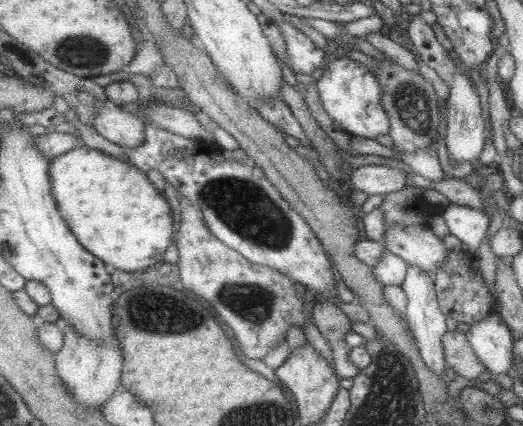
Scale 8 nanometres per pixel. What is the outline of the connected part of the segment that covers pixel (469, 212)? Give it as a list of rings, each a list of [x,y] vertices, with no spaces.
[[[451,204],[441,215],[447,223],[451,236],[459,238],[469,250],[479,251],[481,242],[487,237],[490,220],[479,209]]]

